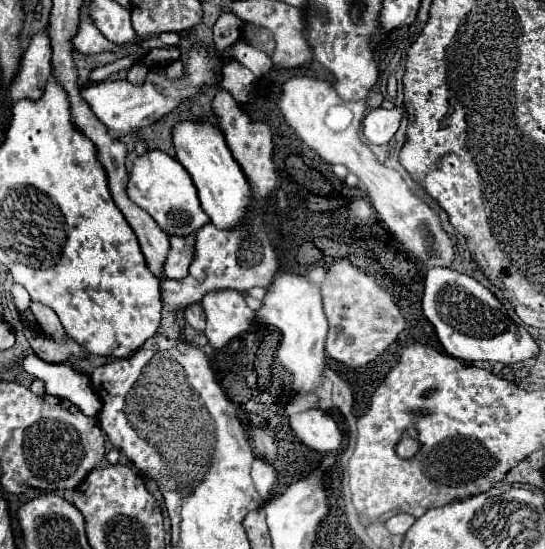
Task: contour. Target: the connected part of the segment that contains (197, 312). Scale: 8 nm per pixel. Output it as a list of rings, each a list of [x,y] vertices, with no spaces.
[[[193,303],[193,305],[185,307],[183,313],[185,313],[185,321],[189,325],[193,325],[197,331],[203,331],[203,327],[205,327],[205,313],[203,313],[201,303]]]

